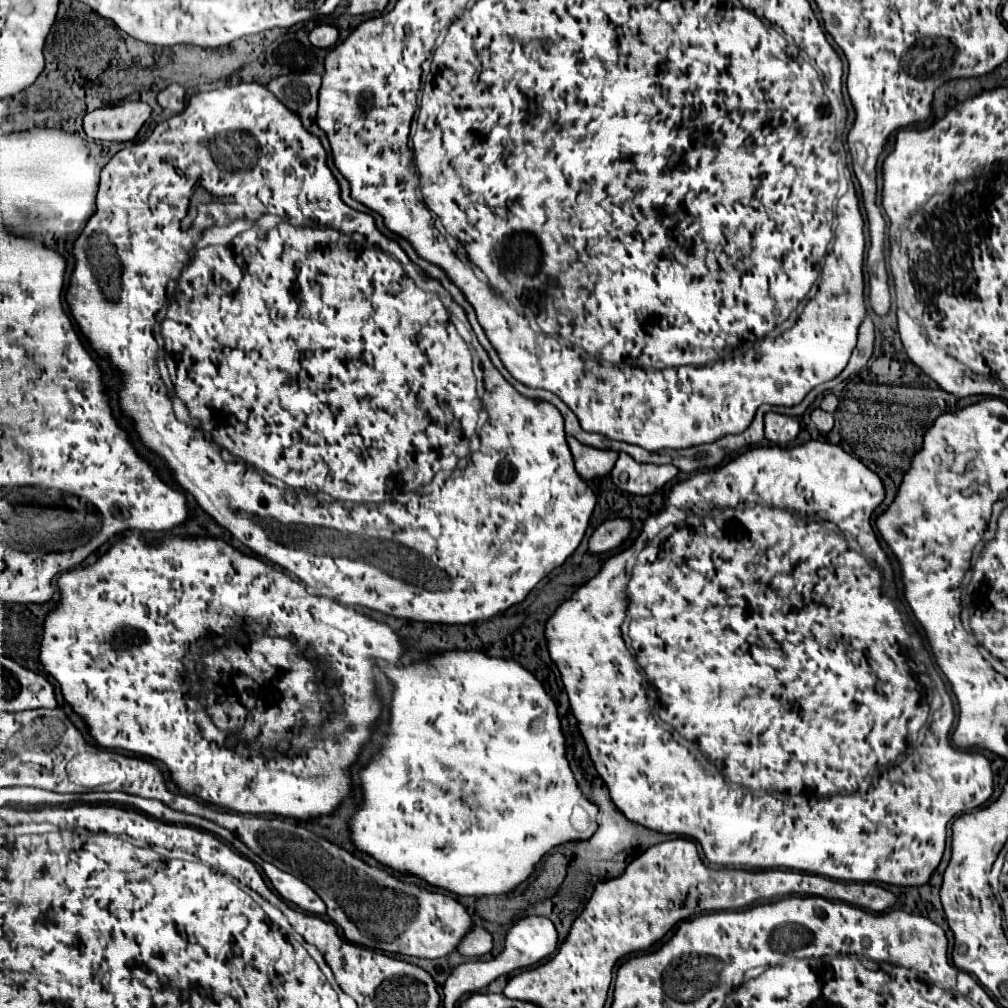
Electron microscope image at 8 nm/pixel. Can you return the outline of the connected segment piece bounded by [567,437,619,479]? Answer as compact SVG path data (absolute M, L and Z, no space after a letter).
M567 437L571 455L575 459L575 469L583 479L595 479L609 475L619 453L607 451L607 449L595 449L589 445L583 445L575 441L575 437Z

